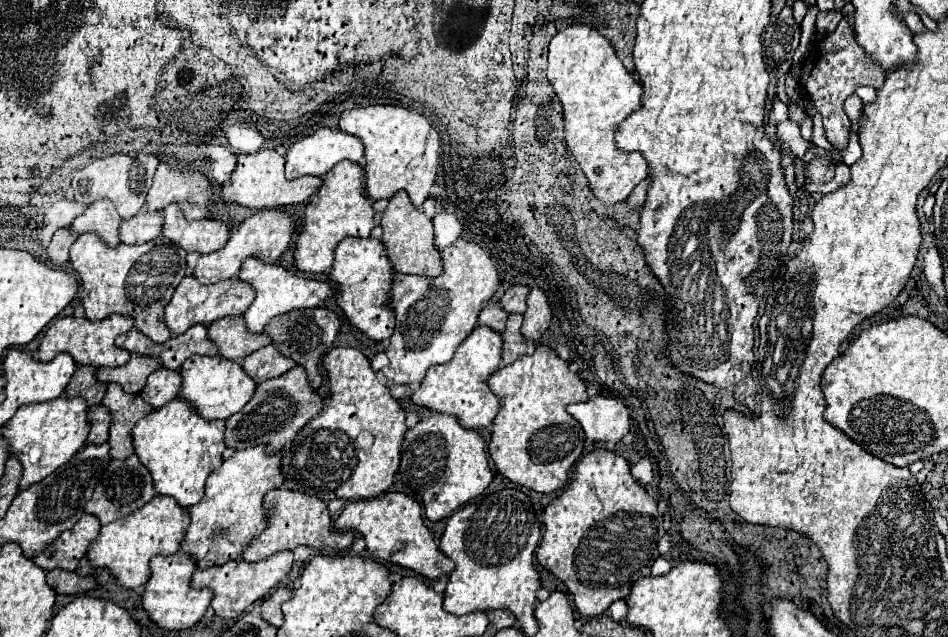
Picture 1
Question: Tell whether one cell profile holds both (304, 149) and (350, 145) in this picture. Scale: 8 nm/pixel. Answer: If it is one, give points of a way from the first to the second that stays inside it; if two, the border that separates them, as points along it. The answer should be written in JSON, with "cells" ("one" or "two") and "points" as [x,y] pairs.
{"cells":"one","points":[[324,142]]}

